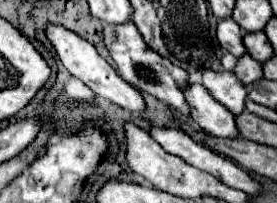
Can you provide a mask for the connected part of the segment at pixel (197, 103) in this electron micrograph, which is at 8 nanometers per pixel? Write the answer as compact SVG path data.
M191 84L185 92L187 102L191 106L191 120L209 136L215 138L239 138L239 130L235 124L235 116L201 84Z

